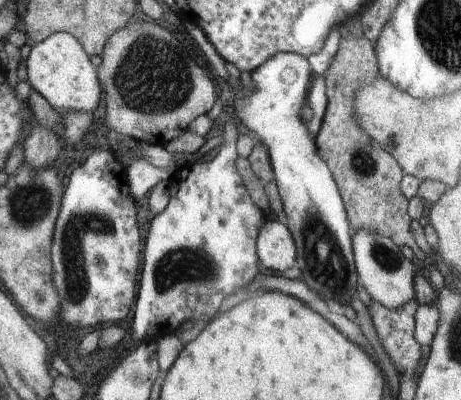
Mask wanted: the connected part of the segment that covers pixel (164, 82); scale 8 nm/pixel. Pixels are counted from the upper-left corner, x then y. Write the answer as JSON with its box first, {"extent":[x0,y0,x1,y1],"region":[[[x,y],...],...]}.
{"extent":[96,20,218,145],"region":[[[133,20],[116,30],[105,43],[102,63],[96,73],[106,101],[105,125],[138,142],[152,145],[176,141],[199,115],[207,114],[218,99],[218,88],[211,76],[189,56],[170,30],[150,21]]]}

